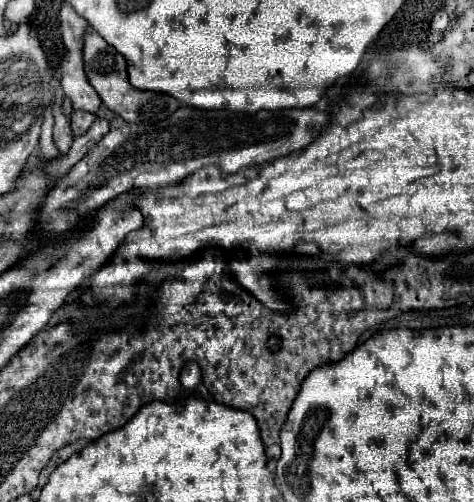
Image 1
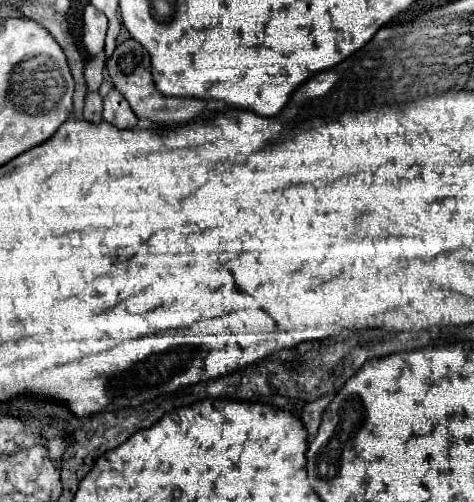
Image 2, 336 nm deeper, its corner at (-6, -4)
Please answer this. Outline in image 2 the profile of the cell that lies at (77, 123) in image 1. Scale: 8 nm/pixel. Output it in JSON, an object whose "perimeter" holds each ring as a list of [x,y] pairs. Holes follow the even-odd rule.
{"perimeter":[[[87,93],[85,97],[85,109],[83,109],[83,117],[91,123],[101,123],[103,117],[103,101],[101,101],[101,95],[99,93]]]}

